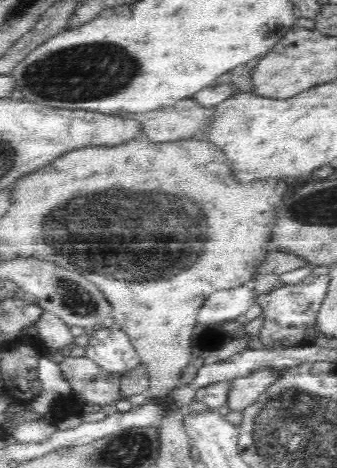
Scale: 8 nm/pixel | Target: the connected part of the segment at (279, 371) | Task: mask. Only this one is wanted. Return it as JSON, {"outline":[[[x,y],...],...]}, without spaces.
{"outline":[[[265,366],[252,371],[247,377],[238,377],[230,388],[230,399],[227,405],[233,412],[243,411],[253,405],[256,399],[275,381],[284,377],[288,366]]]}

